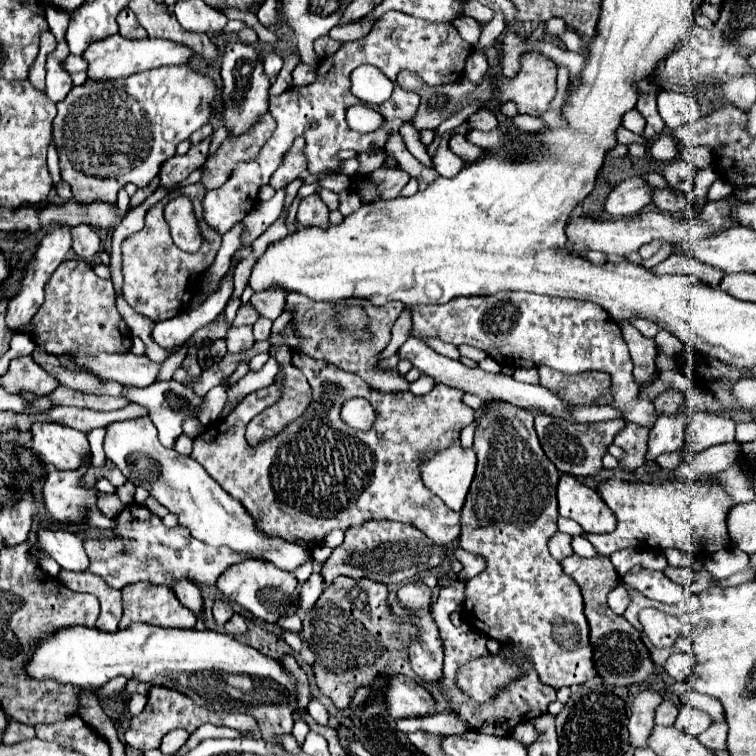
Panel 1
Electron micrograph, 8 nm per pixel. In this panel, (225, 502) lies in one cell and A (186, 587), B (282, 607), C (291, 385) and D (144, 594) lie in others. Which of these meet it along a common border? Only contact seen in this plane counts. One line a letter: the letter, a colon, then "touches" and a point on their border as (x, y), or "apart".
A: apart
B: touches (272, 564)
C: apart
D: apart

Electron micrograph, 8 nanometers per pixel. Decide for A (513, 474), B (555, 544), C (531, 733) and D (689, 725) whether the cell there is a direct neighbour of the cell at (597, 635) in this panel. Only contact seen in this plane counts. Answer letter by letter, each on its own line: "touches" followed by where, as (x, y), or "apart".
A: touches (583, 613)
B: touches (567, 556)
C: apart
D: apart

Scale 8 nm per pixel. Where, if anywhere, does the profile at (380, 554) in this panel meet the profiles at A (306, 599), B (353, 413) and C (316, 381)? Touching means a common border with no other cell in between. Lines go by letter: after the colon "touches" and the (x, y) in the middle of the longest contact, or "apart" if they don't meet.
A: touches (322, 576)
B: apart
C: touches (403, 523)

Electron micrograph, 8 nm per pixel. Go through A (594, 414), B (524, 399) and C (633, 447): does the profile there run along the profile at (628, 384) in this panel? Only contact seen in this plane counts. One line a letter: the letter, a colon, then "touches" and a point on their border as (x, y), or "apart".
A: touches (616, 410)
B: touches (417, 337)
C: touches (638, 424)

